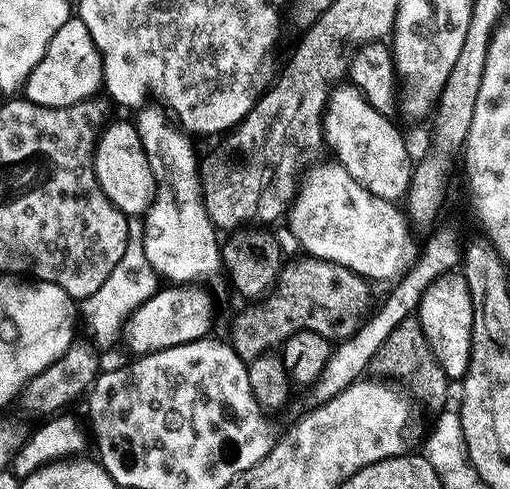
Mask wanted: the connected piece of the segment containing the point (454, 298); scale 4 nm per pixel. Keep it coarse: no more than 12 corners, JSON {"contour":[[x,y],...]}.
{"contour":[[464,275],[424,288],[417,317],[431,357],[459,380],[471,359],[475,299]]}

